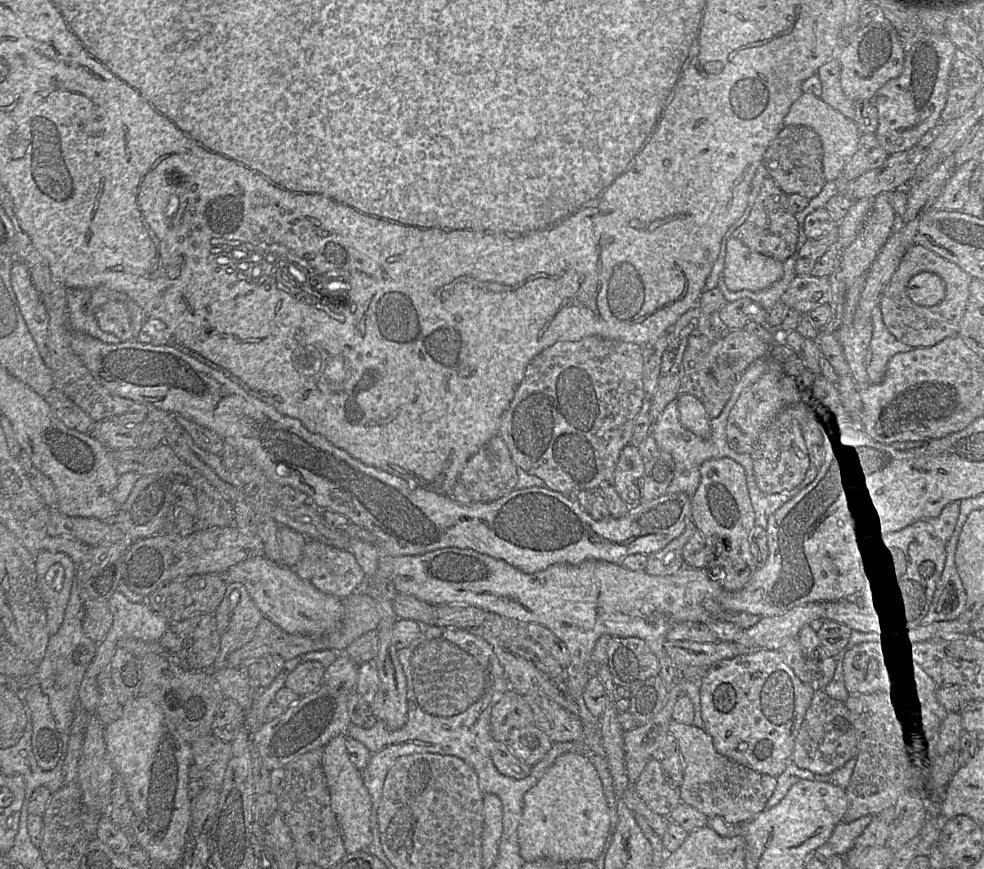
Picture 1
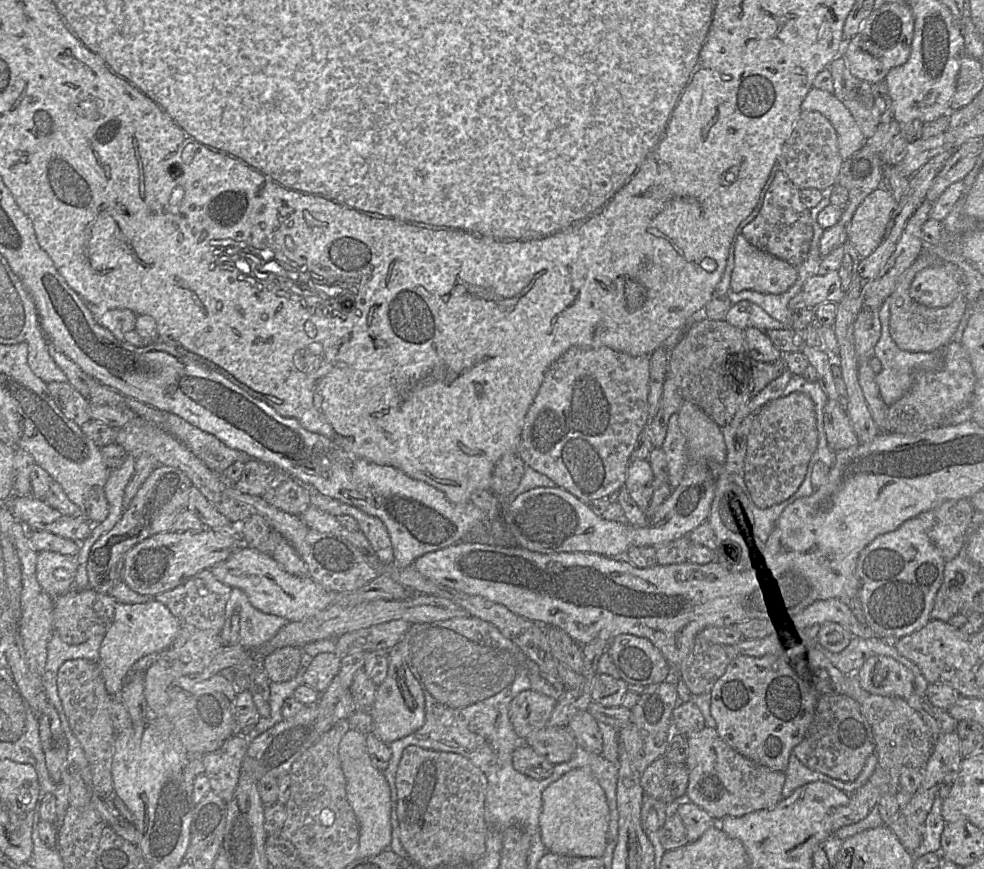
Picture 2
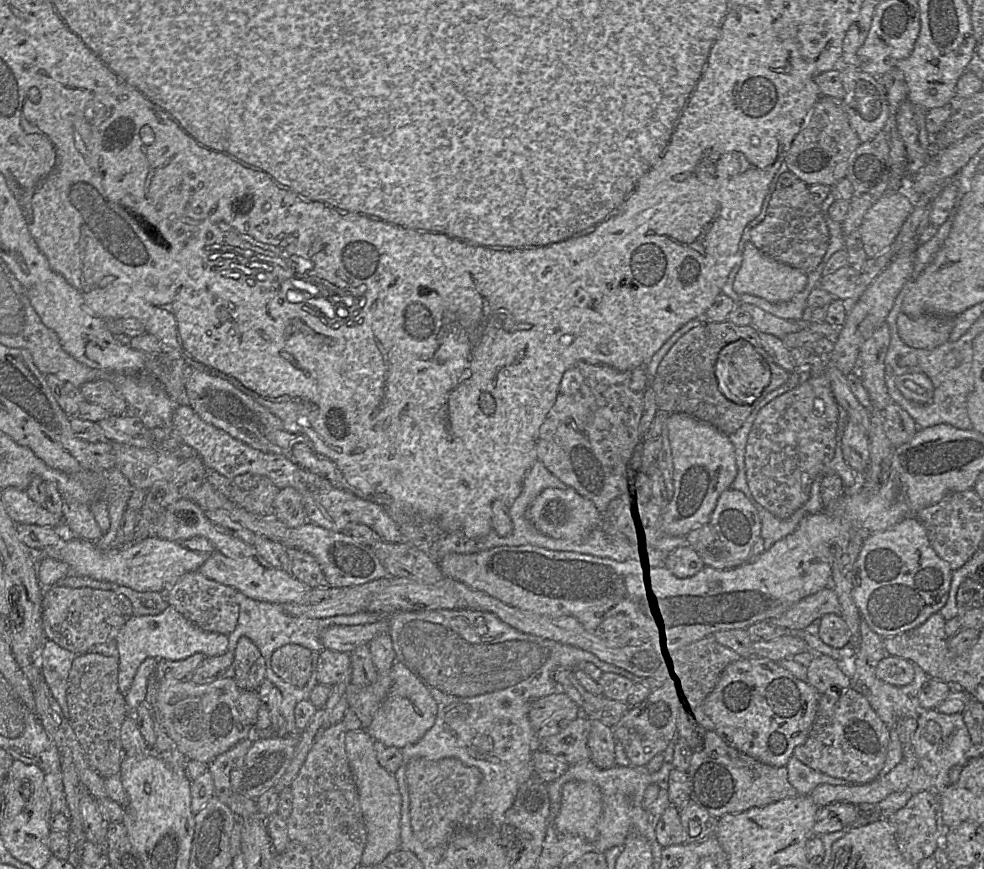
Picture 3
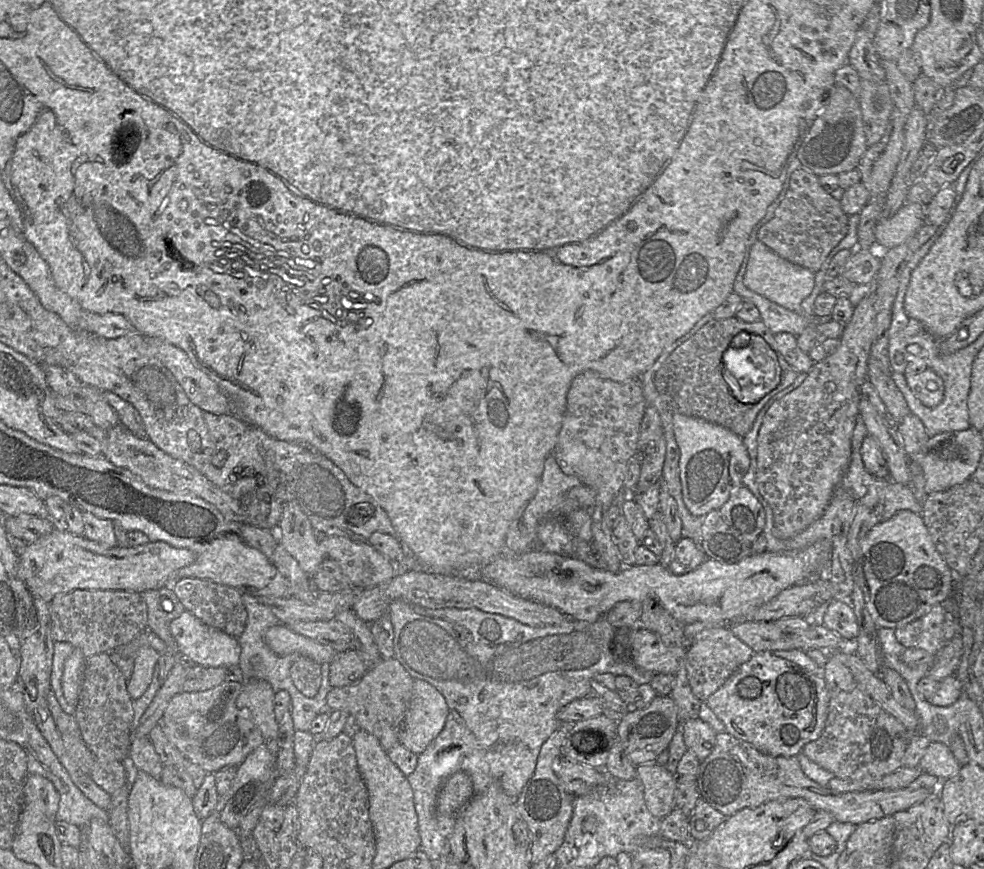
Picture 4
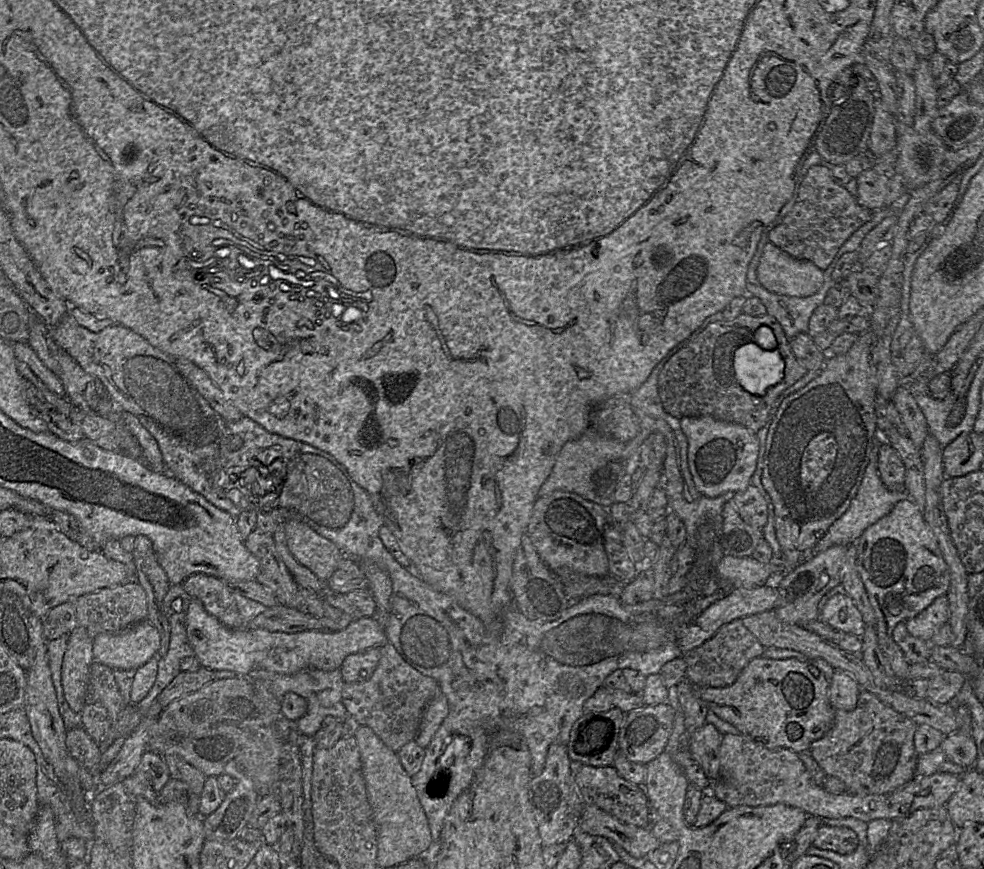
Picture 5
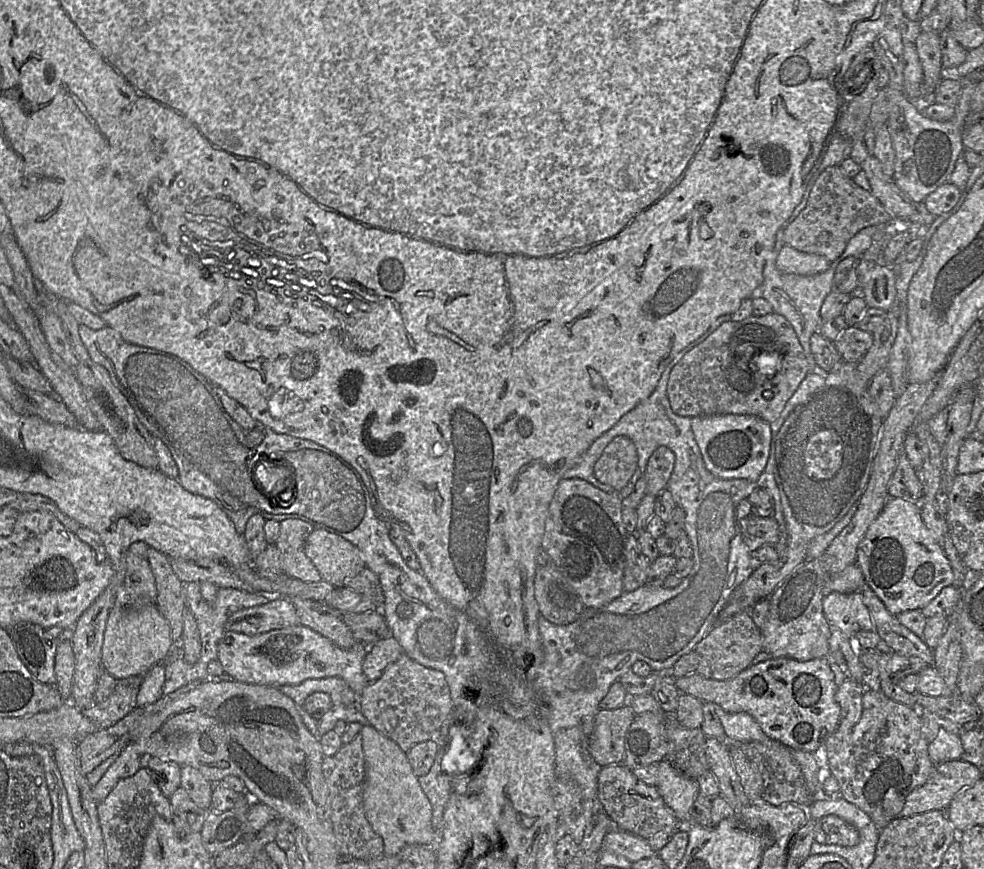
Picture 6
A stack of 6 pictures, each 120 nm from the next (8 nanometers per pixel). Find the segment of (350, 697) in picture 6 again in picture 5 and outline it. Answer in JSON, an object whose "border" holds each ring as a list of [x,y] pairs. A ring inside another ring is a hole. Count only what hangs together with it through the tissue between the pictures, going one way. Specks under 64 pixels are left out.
{"border":[[[254,669],[247,676],[251,679],[262,680],[269,691],[281,701],[288,692],[296,693],[307,701],[306,713],[295,721],[297,731],[307,736],[313,737],[322,729],[322,721],[326,716],[333,716],[343,722],[348,718],[349,713],[341,701],[341,691],[345,685],[339,669],[324,671],[319,669],[305,669],[295,674],[284,675],[264,669]]]}

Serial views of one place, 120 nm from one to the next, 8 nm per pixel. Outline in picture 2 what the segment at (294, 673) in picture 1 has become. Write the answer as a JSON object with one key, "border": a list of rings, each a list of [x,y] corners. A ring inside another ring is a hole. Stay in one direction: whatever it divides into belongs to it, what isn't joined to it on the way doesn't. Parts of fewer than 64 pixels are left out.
{"border":[[[323,652],[316,655],[303,674],[304,685],[323,693],[339,674],[341,657],[338,653]]]}

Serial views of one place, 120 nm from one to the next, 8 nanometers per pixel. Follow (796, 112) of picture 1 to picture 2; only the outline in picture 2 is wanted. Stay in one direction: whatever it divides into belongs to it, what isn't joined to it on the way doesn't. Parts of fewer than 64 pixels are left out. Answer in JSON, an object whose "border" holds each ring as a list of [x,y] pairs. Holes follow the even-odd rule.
{"border":[[[812,87],[802,101],[800,109],[801,112],[820,112],[830,121],[837,134],[839,154],[843,161],[851,157],[865,145],[866,139],[860,127],[855,122],[850,111],[834,96],[834,94]]]}

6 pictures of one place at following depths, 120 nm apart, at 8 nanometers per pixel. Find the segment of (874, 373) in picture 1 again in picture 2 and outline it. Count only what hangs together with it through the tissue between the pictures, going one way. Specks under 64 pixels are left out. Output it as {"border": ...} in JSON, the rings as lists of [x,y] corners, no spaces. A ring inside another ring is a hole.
{"border":[[[887,298],[878,311],[881,335],[873,351],[873,355],[881,363],[881,371],[875,375],[875,381],[878,385],[881,399],[887,406],[895,403],[910,389],[914,373],[917,371],[936,371],[942,366],[942,355],[940,351],[913,353],[901,350],[890,335],[889,317],[890,305]]]}

